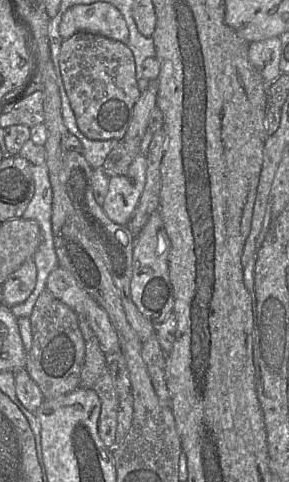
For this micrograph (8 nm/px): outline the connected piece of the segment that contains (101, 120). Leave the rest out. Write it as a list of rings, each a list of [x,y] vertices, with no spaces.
[[[78,32],[63,40],[59,66],[79,130],[91,140],[122,140],[141,95],[130,48],[122,42],[100,35]]]

